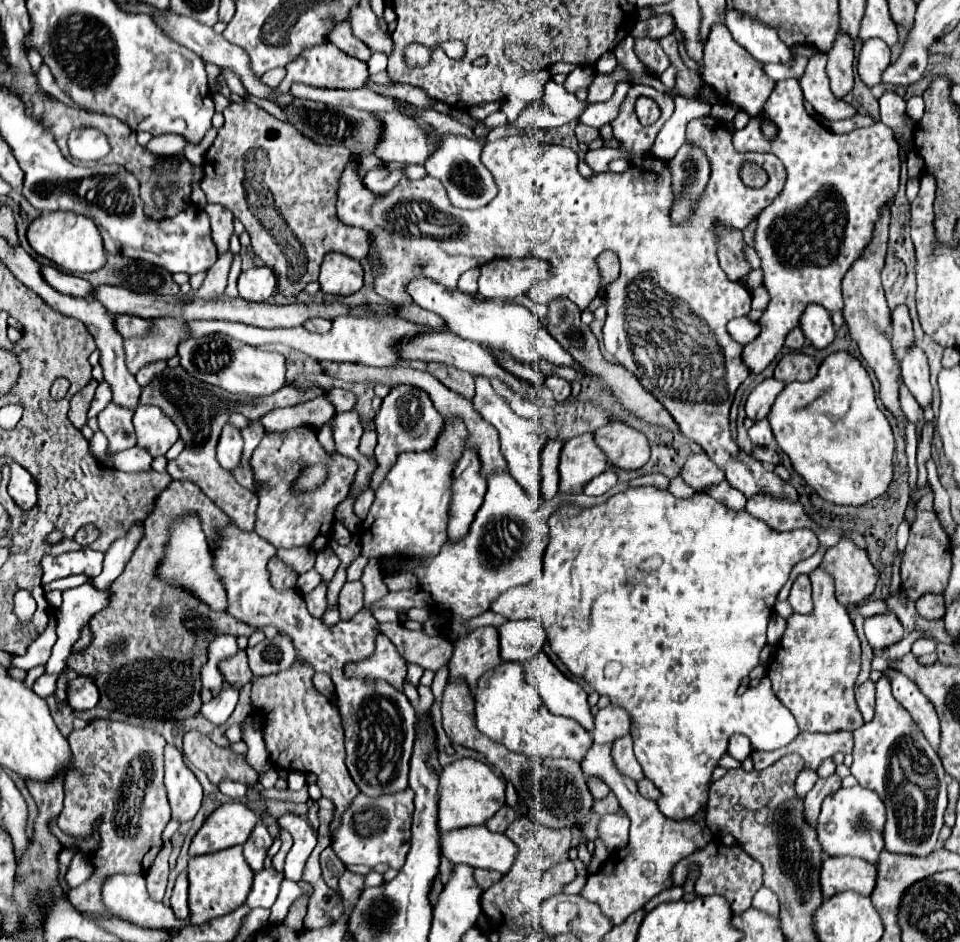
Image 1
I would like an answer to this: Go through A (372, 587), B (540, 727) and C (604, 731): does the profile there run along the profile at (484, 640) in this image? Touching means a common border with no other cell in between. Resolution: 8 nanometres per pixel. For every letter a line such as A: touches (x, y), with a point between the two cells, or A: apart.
A: apart
B: touches (485, 673)
C: apart

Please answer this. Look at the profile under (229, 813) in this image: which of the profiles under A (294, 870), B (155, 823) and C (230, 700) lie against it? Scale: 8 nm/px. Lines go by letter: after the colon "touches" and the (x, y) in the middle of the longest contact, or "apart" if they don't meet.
A: apart
B: apart
C: apart

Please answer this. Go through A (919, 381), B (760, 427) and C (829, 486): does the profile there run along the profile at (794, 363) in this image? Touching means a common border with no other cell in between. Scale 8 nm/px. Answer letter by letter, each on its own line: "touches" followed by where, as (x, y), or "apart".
A: apart
B: apart
C: touches (805, 381)

